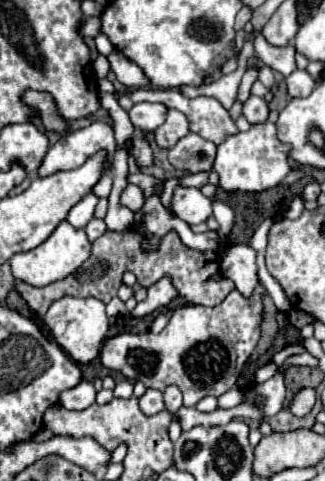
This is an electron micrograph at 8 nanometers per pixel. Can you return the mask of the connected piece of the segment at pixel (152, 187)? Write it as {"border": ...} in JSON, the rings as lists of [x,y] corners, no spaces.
{"border":[[[138,172],[138,174],[134,174],[134,176],[128,176],[128,180],[130,180],[132,184],[136,184],[136,186],[142,188],[144,198],[150,198],[150,196],[154,196],[154,194],[160,194],[160,188],[164,186],[164,180],[154,178],[154,176],[148,176],[148,174],[142,174],[142,172]]]}

